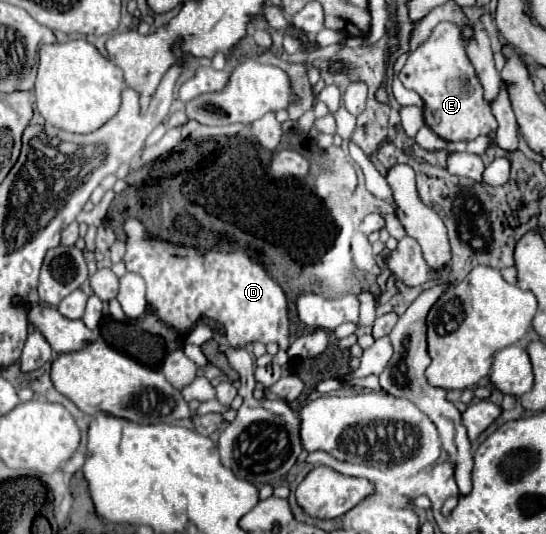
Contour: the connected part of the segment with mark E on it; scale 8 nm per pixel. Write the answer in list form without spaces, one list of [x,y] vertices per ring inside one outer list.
[[[442,21],[432,29],[430,37],[408,55],[400,71],[400,81],[406,89],[422,97],[424,123],[444,141],[470,141],[496,131],[496,119],[490,105],[484,103],[480,79],[474,73],[460,29],[454,23]]]

